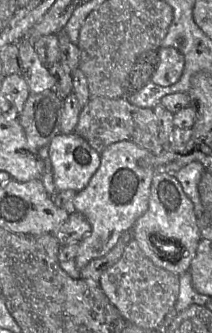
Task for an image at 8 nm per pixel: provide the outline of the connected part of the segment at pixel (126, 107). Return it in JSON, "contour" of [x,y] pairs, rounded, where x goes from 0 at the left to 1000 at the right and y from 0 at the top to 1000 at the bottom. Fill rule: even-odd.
{"contour":[[[429,291],[373,342],[349,396],[467,462],[514,435],[571,423],[627,426],[726,465],[750,465],[774,450],[745,414],[722,330],[637,318],[590,294]]]}

